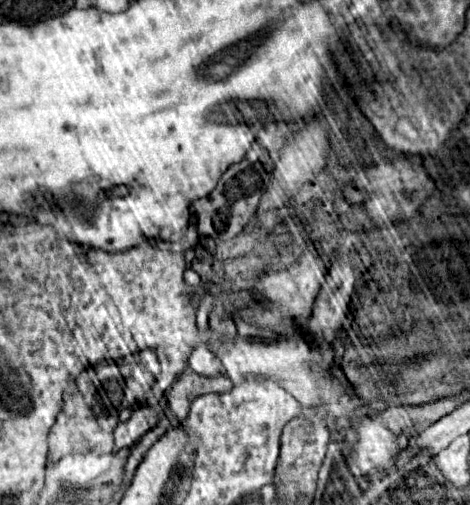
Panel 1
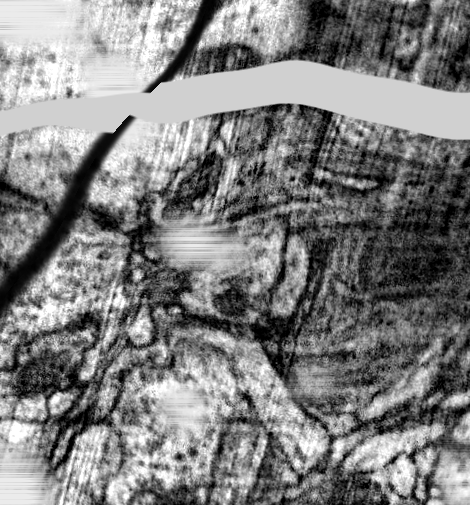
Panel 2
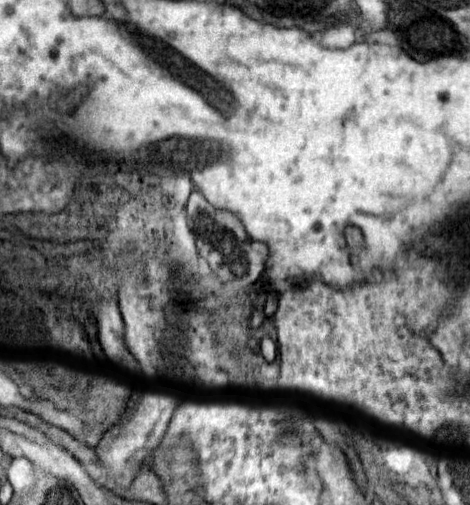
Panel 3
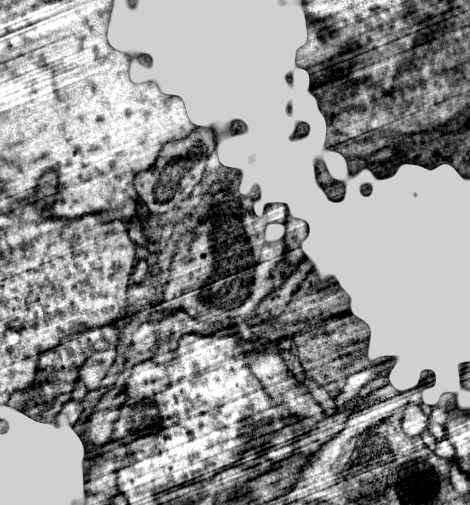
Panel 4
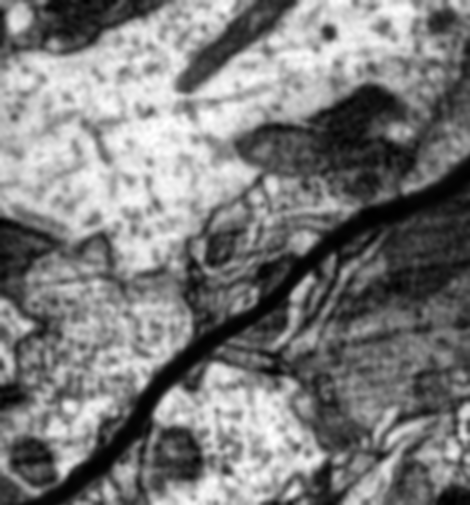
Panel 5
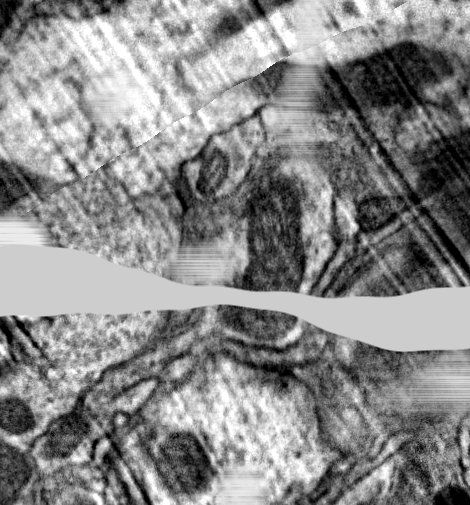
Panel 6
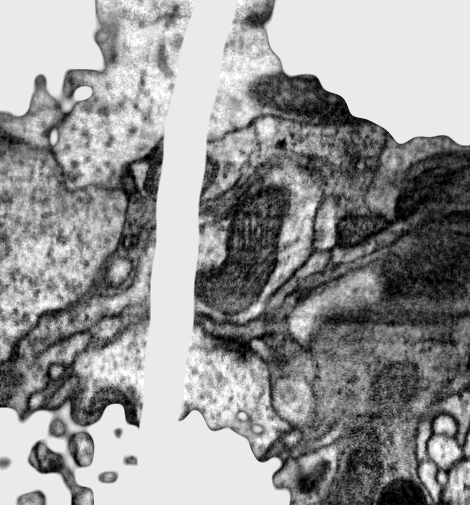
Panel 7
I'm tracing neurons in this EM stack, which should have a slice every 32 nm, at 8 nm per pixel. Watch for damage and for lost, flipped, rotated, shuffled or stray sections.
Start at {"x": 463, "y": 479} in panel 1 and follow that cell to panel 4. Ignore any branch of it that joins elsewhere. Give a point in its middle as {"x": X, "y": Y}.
{"x": 414, "y": 424}

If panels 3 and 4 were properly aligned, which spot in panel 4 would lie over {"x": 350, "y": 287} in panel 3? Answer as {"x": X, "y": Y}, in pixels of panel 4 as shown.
{"x": 55, "y": 223}

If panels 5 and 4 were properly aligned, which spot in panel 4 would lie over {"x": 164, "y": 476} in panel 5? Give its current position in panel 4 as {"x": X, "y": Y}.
{"x": 131, "y": 445}

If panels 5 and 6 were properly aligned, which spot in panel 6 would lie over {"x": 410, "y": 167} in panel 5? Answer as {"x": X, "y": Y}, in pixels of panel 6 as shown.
{"x": 405, "y": 108}

